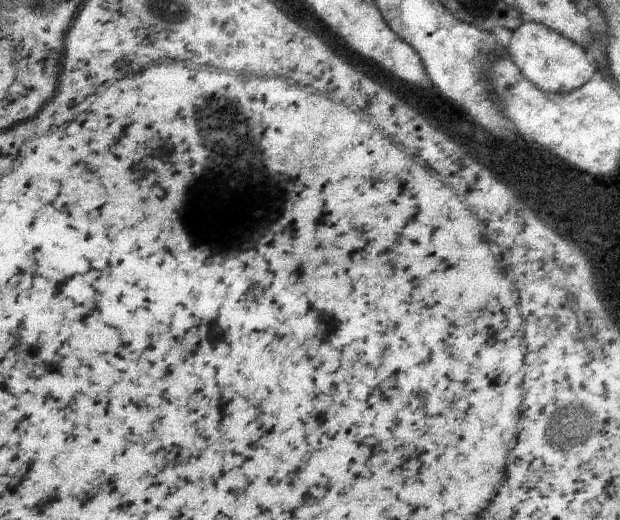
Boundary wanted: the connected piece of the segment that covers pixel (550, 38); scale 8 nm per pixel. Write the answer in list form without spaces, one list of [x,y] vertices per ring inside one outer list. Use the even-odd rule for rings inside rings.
[[[523,19],[521,26],[513,30],[510,44],[506,47],[506,54],[526,80],[550,94],[572,92],[598,74],[590,54],[582,46],[566,36],[561,36],[560,32],[528,19]]]

